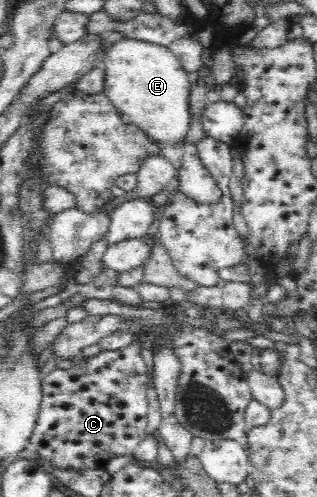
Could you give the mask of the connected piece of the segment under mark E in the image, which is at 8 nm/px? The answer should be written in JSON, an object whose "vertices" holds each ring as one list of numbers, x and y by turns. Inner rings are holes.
{"vertices":[[124,38,107,49,102,58,104,90,108,102,126,114,155,142,175,144,189,129,188,96,191,82,177,57,167,46]]}

